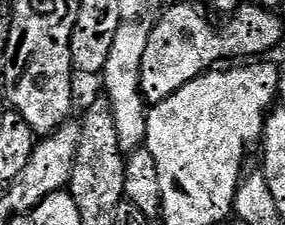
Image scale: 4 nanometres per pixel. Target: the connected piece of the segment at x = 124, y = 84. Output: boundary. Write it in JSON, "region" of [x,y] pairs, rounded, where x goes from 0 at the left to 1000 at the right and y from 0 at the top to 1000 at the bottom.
{"region":[[[509,80],[428,93],[407,133],[404,173],[379,231],[375,284],[354,324],[368,373],[372,449],[396,502],[407,604],[428,671],[463,676],[509,627],[516,480],[491,413],[495,284],[502,231],[512,227],[516,178],[533,133],[533,102]]]}

